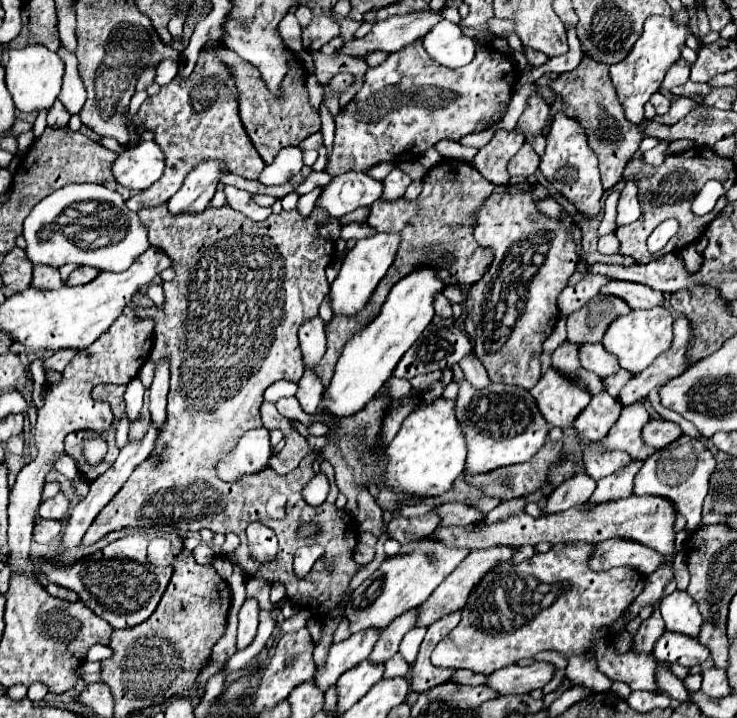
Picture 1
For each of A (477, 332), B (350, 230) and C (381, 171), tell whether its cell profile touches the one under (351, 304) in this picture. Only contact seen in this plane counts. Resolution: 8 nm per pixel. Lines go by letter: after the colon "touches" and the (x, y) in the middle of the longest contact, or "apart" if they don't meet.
A: apart
B: touches (366, 237)
C: apart

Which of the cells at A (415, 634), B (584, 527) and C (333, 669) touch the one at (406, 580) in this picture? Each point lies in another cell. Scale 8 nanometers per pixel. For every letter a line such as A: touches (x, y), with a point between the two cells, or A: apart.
A: apart
B: touches (449, 546)
C: touches (365, 630)

